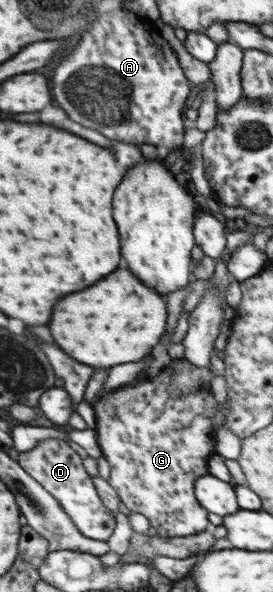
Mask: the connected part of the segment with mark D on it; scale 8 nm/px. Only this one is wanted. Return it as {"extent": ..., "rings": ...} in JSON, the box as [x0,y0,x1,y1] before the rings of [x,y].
{"extent":[17,440,115,541],"rings":[[[64,440],[40,441],[30,451],[19,452],[17,463],[60,504],[81,535],[93,540],[107,541],[115,525],[113,513],[97,497],[95,484],[84,468],[83,459],[75,455],[75,450],[69,448]]]}

